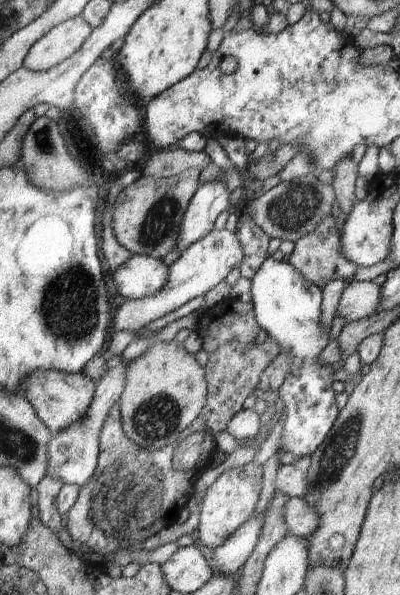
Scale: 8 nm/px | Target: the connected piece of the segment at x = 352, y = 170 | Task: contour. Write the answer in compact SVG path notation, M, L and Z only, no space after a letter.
M352 156L342 159L333 169L333 181L331 187L335 189L337 203L341 213L347 215L357 200L355 197L355 181L359 177L358 164L353 161Z

